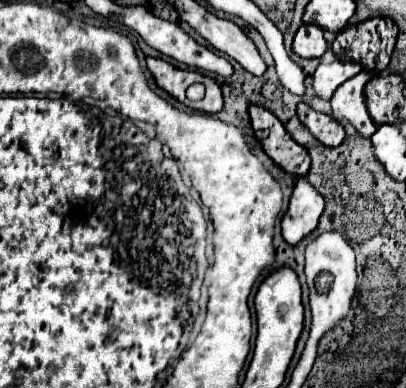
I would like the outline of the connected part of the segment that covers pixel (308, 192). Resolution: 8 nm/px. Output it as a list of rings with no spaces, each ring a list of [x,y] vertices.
[[[306,178],[296,180],[288,212],[282,218],[282,236],[290,246],[300,244],[318,228],[324,212],[324,198],[308,184]]]

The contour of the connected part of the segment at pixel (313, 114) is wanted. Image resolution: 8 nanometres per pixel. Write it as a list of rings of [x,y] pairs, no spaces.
[[[304,102],[298,104],[298,118],[310,130],[310,134],[320,140],[324,146],[340,146],[344,140],[344,128],[332,118],[322,112],[312,110]]]

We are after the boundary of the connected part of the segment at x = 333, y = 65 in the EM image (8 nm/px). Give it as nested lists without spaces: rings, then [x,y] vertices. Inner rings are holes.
[[[334,60],[330,64],[320,62],[320,66],[314,72],[314,92],[318,98],[322,100],[330,100],[334,90],[344,84],[348,78],[356,76],[362,70],[360,64],[356,62],[342,62],[342,60]]]

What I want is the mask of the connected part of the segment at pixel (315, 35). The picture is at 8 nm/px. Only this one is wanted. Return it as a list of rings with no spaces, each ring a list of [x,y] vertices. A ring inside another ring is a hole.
[[[302,24],[294,36],[292,50],[302,58],[320,58],[326,52],[326,40],[322,36],[322,28],[314,24]]]

